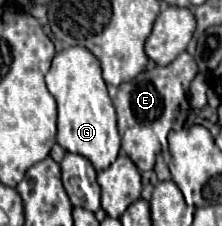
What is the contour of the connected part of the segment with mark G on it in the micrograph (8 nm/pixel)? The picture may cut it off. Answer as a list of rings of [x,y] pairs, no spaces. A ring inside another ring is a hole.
[[[69,47],[53,57],[51,69],[45,75],[47,89],[59,107],[57,143],[69,151],[83,155],[97,171],[107,169],[119,153],[121,137],[117,133],[117,115],[101,77],[101,63],[85,47]]]

